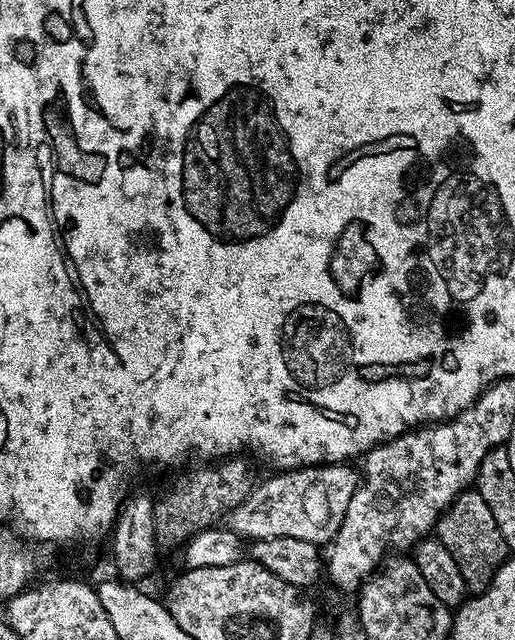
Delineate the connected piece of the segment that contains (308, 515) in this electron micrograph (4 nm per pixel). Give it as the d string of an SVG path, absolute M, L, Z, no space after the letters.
M348 463L334 465L308 465L304 469L289 469L276 471L264 482L253 484L252 490L229 511L226 518L227 528L233 529L241 539L261 541L262 539L274 539L275 537L289 537L290 539L306 539L310 543L323 546L331 542L336 536L338 527L346 515L346 507L350 507L350 499L354 499L354 491L360 485L361 474L352 470Z

